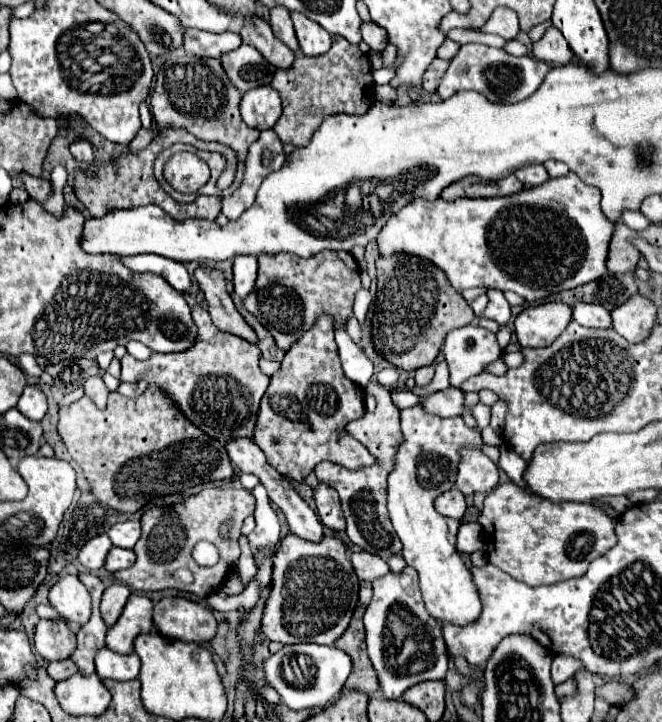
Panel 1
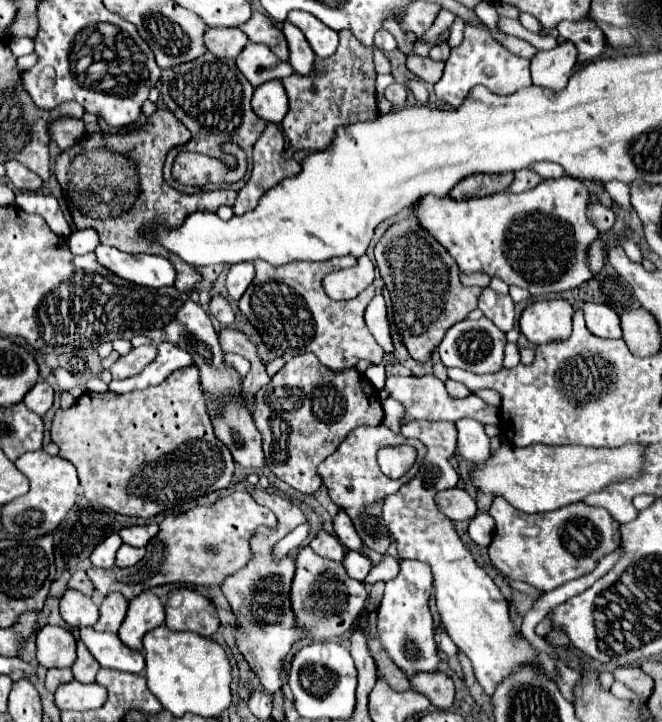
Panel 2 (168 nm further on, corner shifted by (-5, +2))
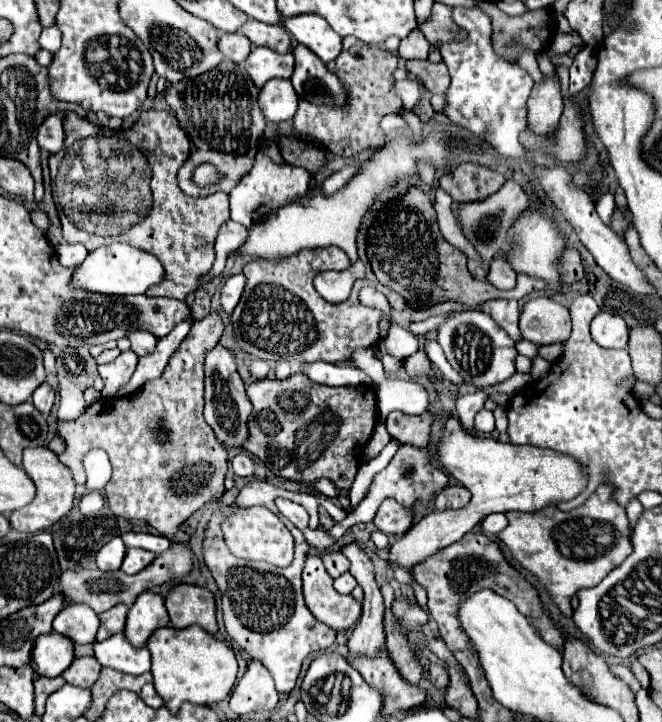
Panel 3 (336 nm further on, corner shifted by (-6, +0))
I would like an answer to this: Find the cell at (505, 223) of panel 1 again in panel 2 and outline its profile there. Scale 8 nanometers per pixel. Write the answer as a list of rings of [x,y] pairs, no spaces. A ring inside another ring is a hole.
[[[563,174],[557,180],[543,180],[539,186],[519,194],[499,192],[495,196],[471,198],[459,202],[427,194],[413,206],[413,216],[417,218],[419,226],[425,232],[429,232],[451,254],[461,272],[465,274],[483,272],[489,276],[497,276],[509,286],[527,288],[531,296],[543,296],[577,288],[593,278],[593,272],[587,262],[589,246],[593,240],[599,238],[601,232],[587,216],[589,198],[591,198],[589,190],[583,182],[579,182],[569,174]]]

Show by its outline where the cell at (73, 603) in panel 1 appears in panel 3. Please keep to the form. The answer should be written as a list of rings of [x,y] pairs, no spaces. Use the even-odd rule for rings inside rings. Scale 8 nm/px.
[[[66,606],[52,622],[52,630],[70,638],[74,644],[94,644],[98,614],[90,606]]]

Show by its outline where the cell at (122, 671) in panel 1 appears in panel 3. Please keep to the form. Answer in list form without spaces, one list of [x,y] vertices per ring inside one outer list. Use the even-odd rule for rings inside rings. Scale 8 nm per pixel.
[[[114,634],[104,642],[96,642],[94,654],[102,666],[126,674],[144,674],[150,670],[150,652],[146,648],[134,648],[124,634]]]

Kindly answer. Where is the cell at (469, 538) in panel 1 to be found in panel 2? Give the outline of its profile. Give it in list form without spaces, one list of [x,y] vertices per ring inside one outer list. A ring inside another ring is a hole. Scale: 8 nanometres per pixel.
[[[477,514],[469,522],[469,536],[481,548],[489,546],[493,530],[495,530],[495,520],[489,514]]]

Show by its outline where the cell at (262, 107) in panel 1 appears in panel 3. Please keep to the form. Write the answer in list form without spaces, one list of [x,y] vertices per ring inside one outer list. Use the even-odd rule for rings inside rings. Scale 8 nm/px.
[[[270,80],[262,86],[258,104],[268,120],[284,122],[296,114],[298,96],[292,90],[290,80]]]

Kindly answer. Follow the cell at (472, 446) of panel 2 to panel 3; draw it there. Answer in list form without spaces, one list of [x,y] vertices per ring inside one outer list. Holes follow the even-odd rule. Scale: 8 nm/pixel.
[[[476,390],[476,392],[470,392],[470,394],[464,394],[456,400],[456,410],[458,410],[458,420],[462,424],[462,428],[470,434],[474,432],[474,416],[478,410],[484,408],[484,402],[486,402],[488,394],[482,392],[482,390]]]

